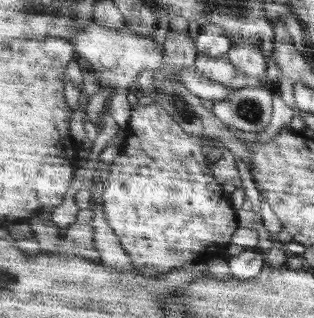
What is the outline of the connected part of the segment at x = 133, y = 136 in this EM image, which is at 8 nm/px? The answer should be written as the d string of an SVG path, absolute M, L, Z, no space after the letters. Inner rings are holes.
M155 102L150 105L135 104L132 108L132 116L130 116L130 126L127 130L126 141L124 147L120 152L120 155L115 159L114 163L110 165L112 173L110 173L110 182L105 190L105 209L106 217L108 217L108 223L112 225L112 228L118 233L124 248L130 252L132 260L136 262L138 270L142 274L148 274L148 276L160 276L160 274L166 274L166 272L172 272L172 270L178 270L178 268L184 268L186 264L192 264L192 262L208 262L212 260L214 256L218 257L220 250L225 250L232 244L232 239L236 231L240 228L238 224L238 216L236 215L236 209L231 202L231 196L224 191L223 184L218 182L212 172L212 165L206 154L211 151L211 147L221 148L219 142L213 142L213 137L194 136L190 134L188 130L184 130L180 123L166 108L162 102Z

